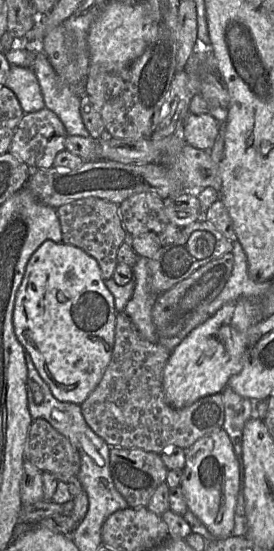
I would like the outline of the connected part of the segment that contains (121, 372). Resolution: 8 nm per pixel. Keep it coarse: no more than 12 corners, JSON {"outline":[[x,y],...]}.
{"outline":[[117,312],[80,405],[110,447],[187,450],[223,428],[220,393],[166,402],[171,352]]}

